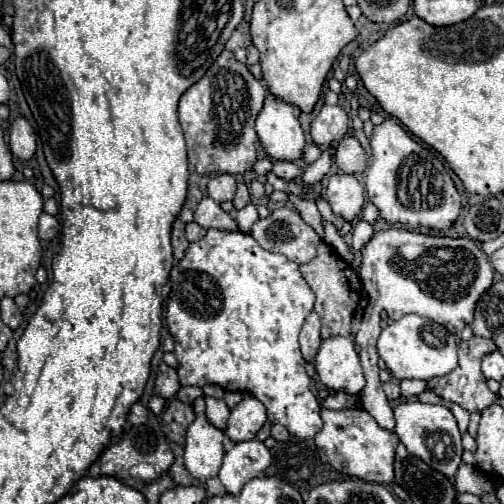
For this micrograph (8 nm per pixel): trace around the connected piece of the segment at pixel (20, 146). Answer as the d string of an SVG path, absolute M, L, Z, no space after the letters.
M17 117L13 123L11 123L11 131L9 131L9 145L11 145L11 151L15 157L19 159L31 159L33 153L35 153L35 133L33 133L33 127L29 125L29 121L25 117Z

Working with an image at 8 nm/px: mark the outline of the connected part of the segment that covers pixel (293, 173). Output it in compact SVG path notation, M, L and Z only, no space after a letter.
M275 161L273 163L273 169L271 169L273 175L285 179L285 181L291 181L291 179L297 179L301 175L299 167L295 163L289 163L289 161Z

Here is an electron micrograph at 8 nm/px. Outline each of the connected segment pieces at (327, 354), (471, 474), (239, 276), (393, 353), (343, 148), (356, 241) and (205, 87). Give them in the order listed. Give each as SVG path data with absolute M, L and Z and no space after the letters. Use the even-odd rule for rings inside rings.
M353 335L331 337L321 343L321 349L315 357L315 369L319 373L321 383L331 391L359 395L365 387L365 377L353 343Z
M461 463L457 469L457 477L455 477L455 489L459 493L473 493L473 495L483 495L487 491L495 491L491 487L491 483L483 477L483 473L467 463Z
M209 229L207 235L201 239L201 241L195 241L189 245L185 257L171 269L171 297L167 301L167 327L175 339L175 355L177 355L177 373L179 373L179 379L181 379L181 385L195 385L195 387L203 387L203 385L219 385L223 387L225 391L241 391L241 393L253 393L267 409L267 417L271 423L281 423L283 427L289 429L291 435L295 437L301 437L301 439L307 439L307 437L315 437L321 427L323 427L323 421L321 421L321 405L317 401L317 397L311 393L311 379L305 371L305 361L301 357L301 351L299 351L299 343L297 343L297 337L299 337L299 331L301 331L301 325L305 323L307 315L313 311L313 303L315 303L315 295L313 291L309 289L309 285L303 281L301 273L299 273L299 265L291 259L287 259L285 255L279 255L279 253L271 253L271 251L265 251L263 247L257 245L257 241L249 235L249 233L241 233L241 231L217 231L217 229Z
M405 315L403 319L387 325L379 335L377 351L379 351L379 357L387 363L387 369L399 381L403 379L429 381L433 377L443 377L457 367L455 335L449 333L443 325L419 315ZM425 339L429 339L429 343Z
M343 137L335 149L335 163L343 173L363 173L367 155L355 137Z
M357 221L355 227L353 227L353 255L355 255L355 261L353 261L353 267L357 269L359 263L361 263L361 247L371 239L373 235L373 225L367 223L367 221Z
M227 49L213 61L203 79L181 95L179 123L185 133L189 163L195 165L199 175L251 171L257 157L257 133L253 127L265 97L267 89Z

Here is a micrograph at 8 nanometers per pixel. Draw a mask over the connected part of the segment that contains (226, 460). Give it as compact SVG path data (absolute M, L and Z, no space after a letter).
M251 439L235 443L223 457L219 479L225 485L227 493L237 495L247 481L255 479L269 465L271 465L271 453L261 441Z

